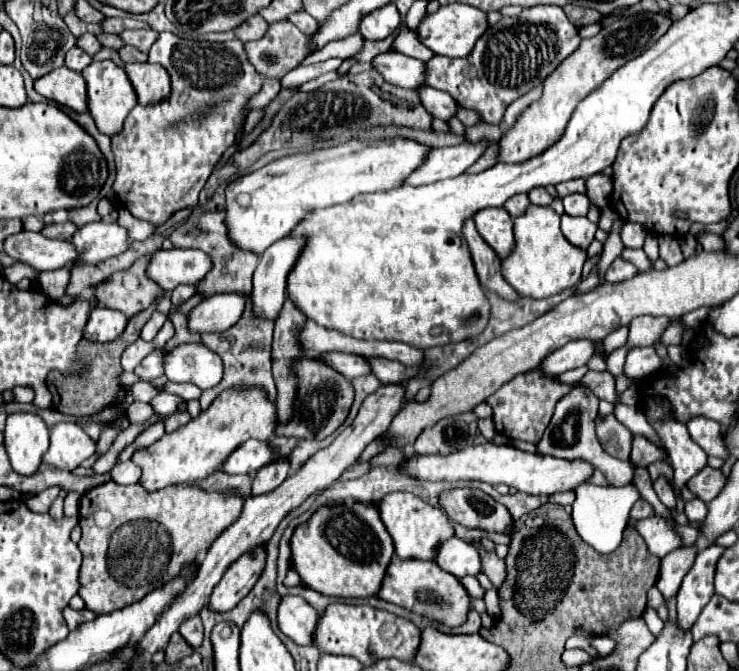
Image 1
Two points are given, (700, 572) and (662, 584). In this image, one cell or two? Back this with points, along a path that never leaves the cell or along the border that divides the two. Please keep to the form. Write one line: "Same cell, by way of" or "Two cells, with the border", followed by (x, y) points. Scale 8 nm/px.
Two cells, with the border (676, 596), (681, 588), (683, 577), (689, 573), (689, 569), (693, 566), (700, 549)

